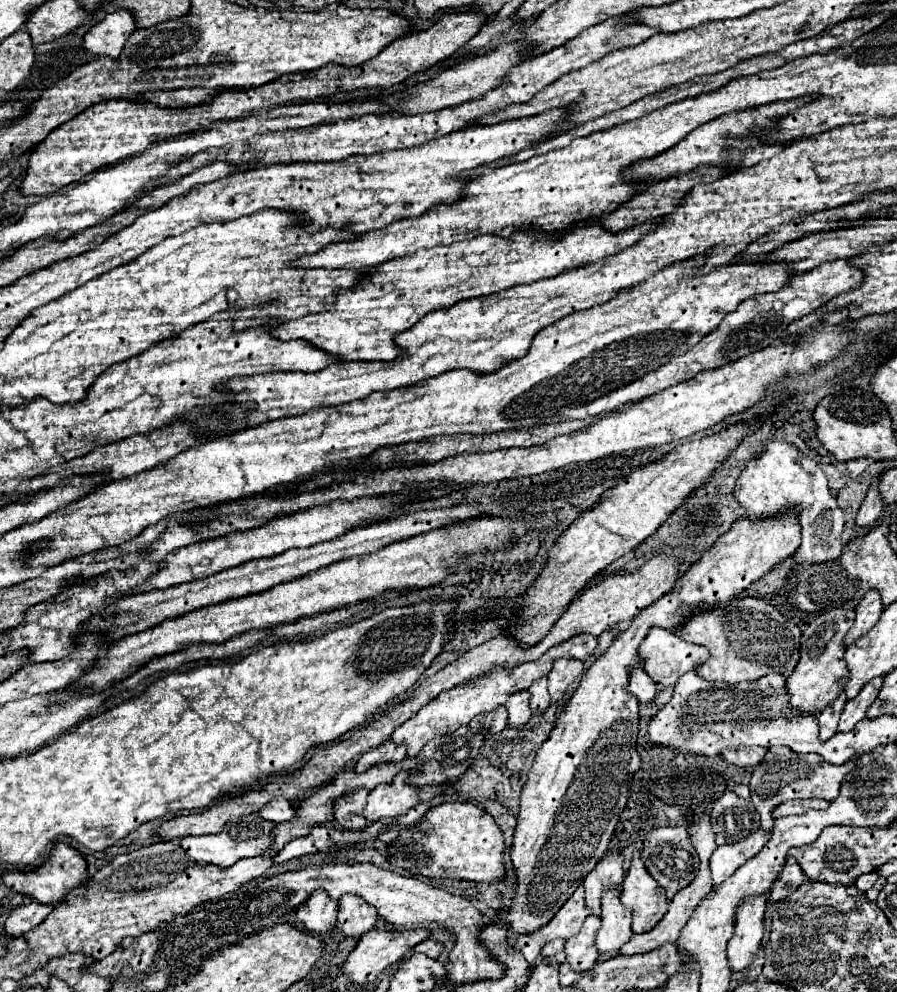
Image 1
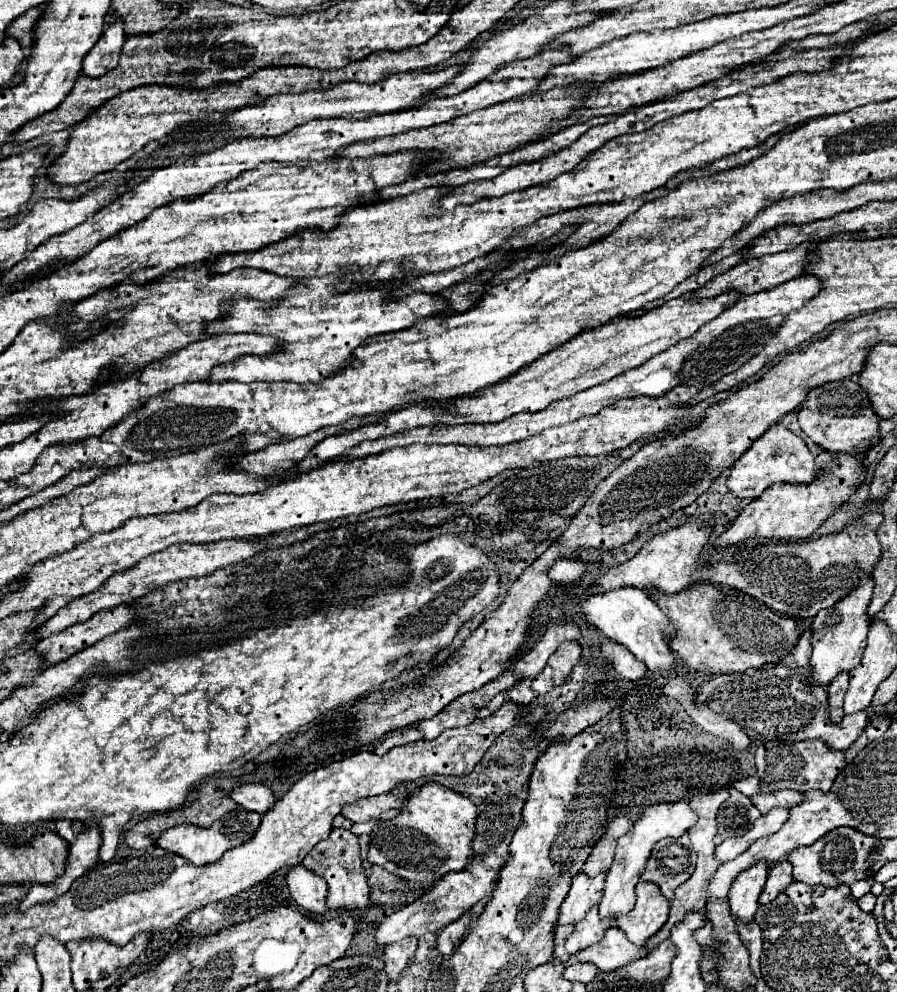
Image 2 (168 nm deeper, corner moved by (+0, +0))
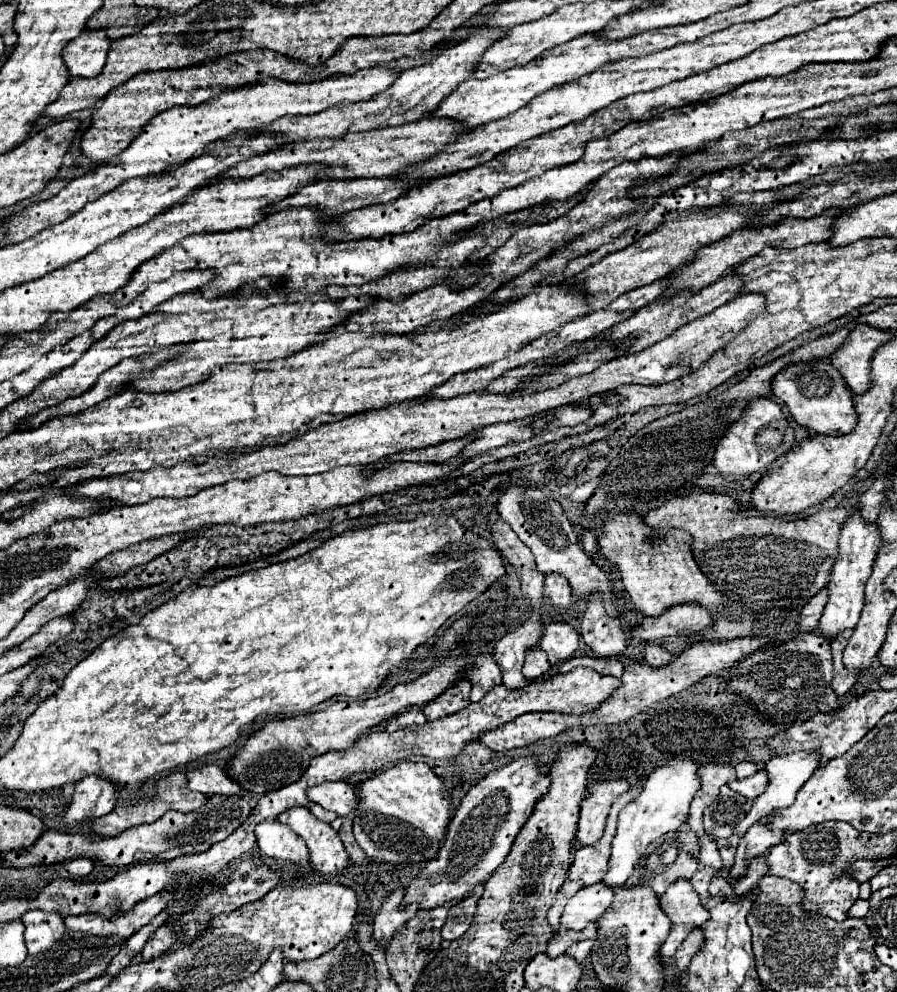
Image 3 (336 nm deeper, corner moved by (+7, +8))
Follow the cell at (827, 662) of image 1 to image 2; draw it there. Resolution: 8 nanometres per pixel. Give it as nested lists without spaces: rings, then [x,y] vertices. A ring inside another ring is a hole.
[[[862,578],[854,594],[842,598],[830,610],[820,610],[812,620],[812,656],[810,656],[810,682],[816,686],[830,686],[830,682],[840,672],[852,672],[862,658],[866,646],[866,634],[870,628],[870,618],[866,618],[866,606],[870,604],[874,590],[874,580]]]

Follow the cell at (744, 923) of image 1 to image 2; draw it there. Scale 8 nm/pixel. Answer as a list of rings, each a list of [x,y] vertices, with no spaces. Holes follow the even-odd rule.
[[[762,862],[758,864],[760,866],[752,866],[750,870],[744,870],[744,874],[738,874],[734,886],[730,888],[730,912],[744,924],[750,924],[754,920],[758,898],[768,878],[768,866],[762,866]]]

